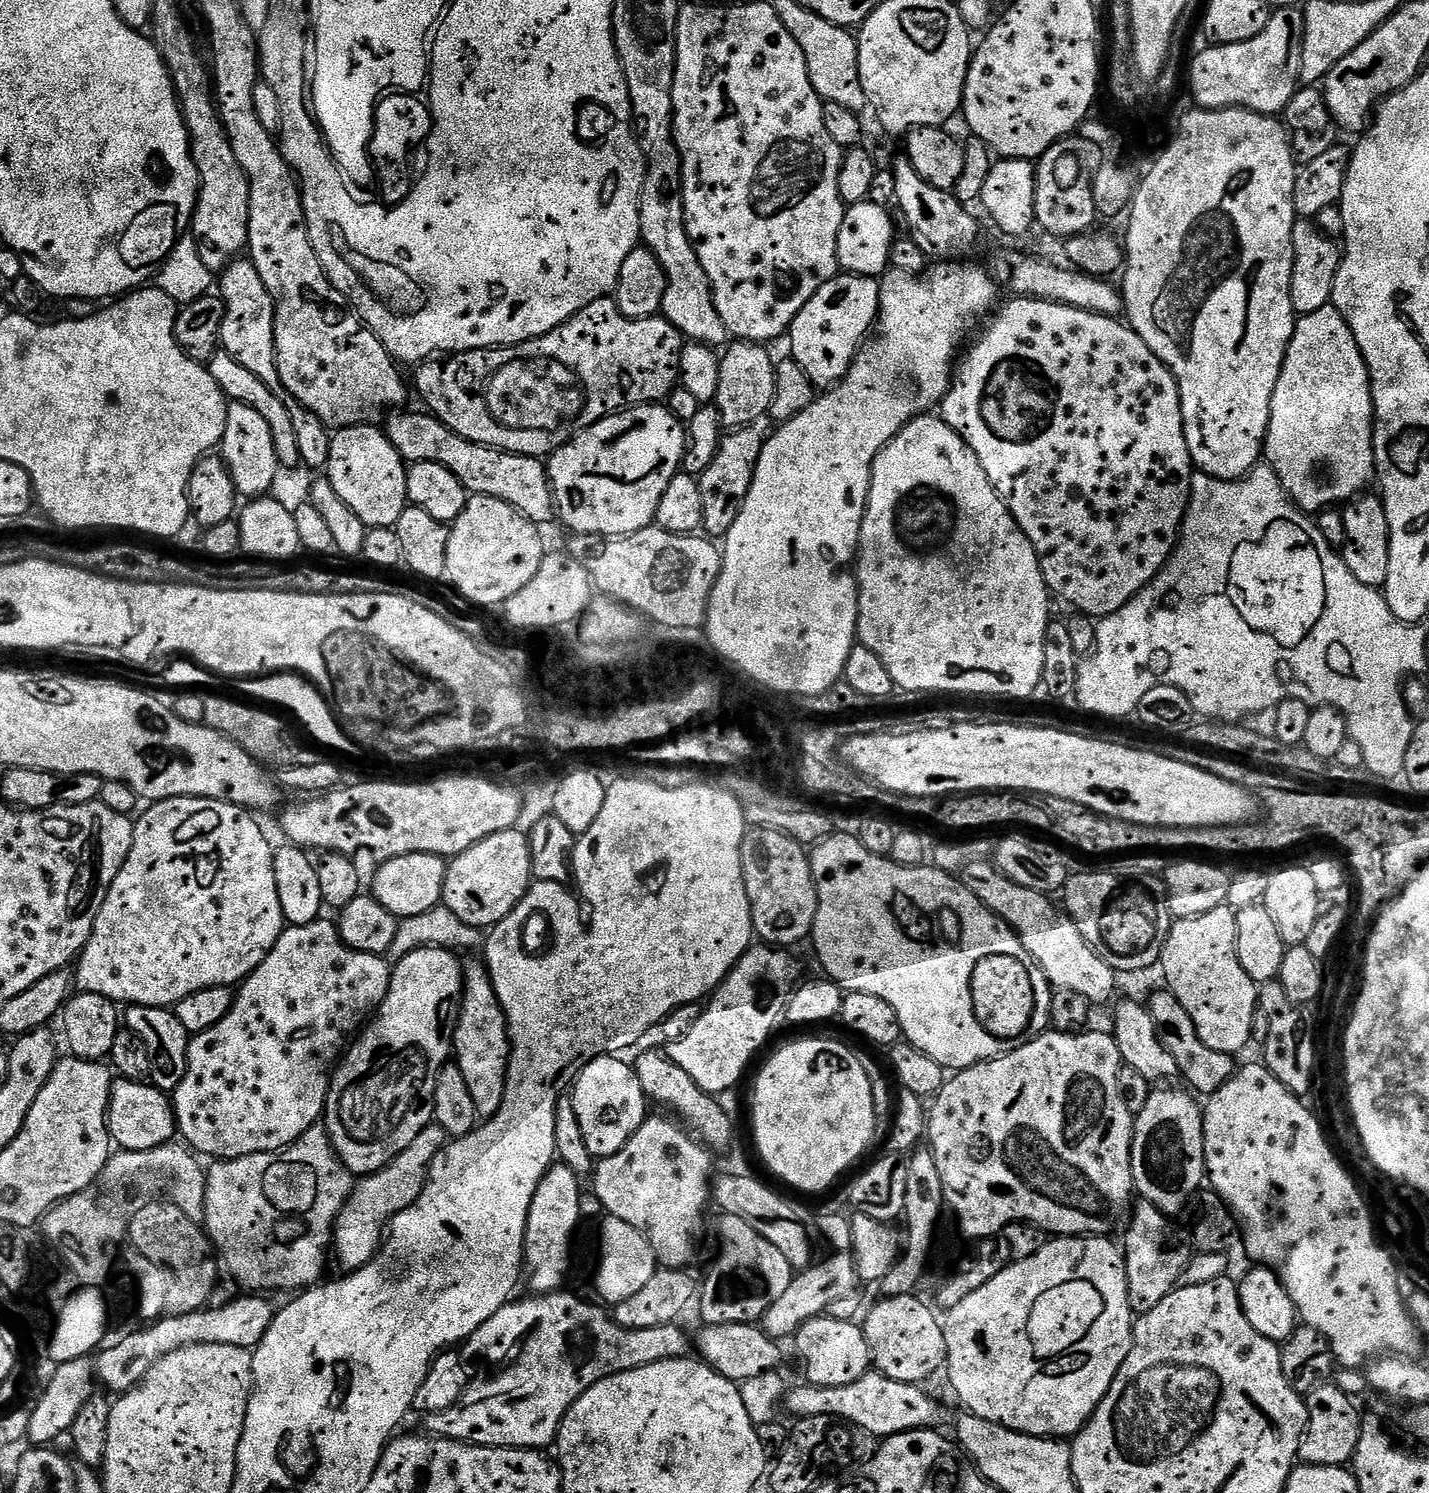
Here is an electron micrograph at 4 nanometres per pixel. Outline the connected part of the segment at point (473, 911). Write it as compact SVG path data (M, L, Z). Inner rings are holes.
M519 827L507 828L490 838L482 838L470 850L447 861L446 882L442 886L443 907L458 914L462 922L481 930L491 930L522 902L533 883L532 855L528 837Z

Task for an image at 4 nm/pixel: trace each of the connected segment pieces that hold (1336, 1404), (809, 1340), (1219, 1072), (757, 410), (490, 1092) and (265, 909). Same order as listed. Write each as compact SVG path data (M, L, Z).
M1329 1382L1307 1393L1306 1403L1308 1406L1308 1426L1304 1429L1303 1440L1300 1441L1299 1459L1304 1464L1317 1464L1331 1468L1351 1465L1354 1454L1358 1450L1358 1438L1362 1438L1362 1426L1364 1425L1362 1412L1356 1409L1355 1402L1336 1385L1336 1382Z
M821 1314L801 1325L794 1341L796 1352L804 1363L804 1372L808 1375L807 1383L818 1388L850 1386L850 1382L858 1382L858 1378L862 1378L873 1367L863 1327L851 1320L836 1321Z
M1167 990L1156 992L1149 1000L1146 1000L1146 1007L1150 1018L1154 1018L1154 1030L1158 1030L1158 1038L1162 1046L1166 1046L1166 1051L1173 1056L1174 1062L1178 1062L1180 1076L1189 1084L1187 1087L1201 1097L1213 1096L1236 1071L1237 1061L1232 1061L1235 1059L1229 1053L1210 1050L1210 1046L1206 1046L1202 1038L1198 1038L1198 1030L1190 1014L1186 1014L1186 1006L1178 1002L1174 993Z
M732 342L723 349L714 407L720 412L725 429L747 428L768 416L770 402L774 402L776 360L764 348L767 347L760 342Z
M483 959L463 961L464 991L452 1029L452 1052L462 1078L466 1078L466 1090L474 1101L474 1110L481 1121L489 1120L504 1101L508 1057L512 1054L512 1041L508 1039L508 1020L496 997L488 965Z
M175 796L169 800L155 801L144 813L139 813L134 824L134 838L130 846L130 854L118 870L118 878L110 886L102 906L98 910L98 918L92 927L90 938L74 964L74 988L76 992L102 994L107 1000L119 1002L124 1006L141 1004L151 1008L175 1006L182 998L190 998L190 994L198 994L198 990L207 988L227 988L243 982L270 954L270 950L284 933L286 921L282 914L282 902L278 902L278 886L274 882L273 845L268 845L260 824L249 809L238 804L228 804L225 800L207 800L197 796Z

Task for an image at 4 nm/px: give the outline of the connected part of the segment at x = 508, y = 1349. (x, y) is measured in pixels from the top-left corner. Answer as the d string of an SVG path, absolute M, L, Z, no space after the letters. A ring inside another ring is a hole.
M564 1290L536 1294L533 1300L516 1298L504 1304L466 1341L480 1363L474 1368L480 1377L469 1383L464 1397L453 1408L427 1417L427 1431L436 1438L481 1444L483 1448L544 1450L555 1441L560 1423L574 1402L599 1380L616 1372L689 1355L690 1336L680 1329L679 1323L646 1330L623 1328L596 1304L567 1296Z

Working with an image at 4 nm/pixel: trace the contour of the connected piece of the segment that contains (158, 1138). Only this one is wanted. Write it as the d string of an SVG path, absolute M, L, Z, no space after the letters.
M117 1079L112 1085L110 1102L108 1103L108 1135L113 1145L125 1152L153 1152L155 1148L165 1147L173 1135L177 1135L176 1114L172 1110L172 1101L159 1088L148 1082L139 1080Z

